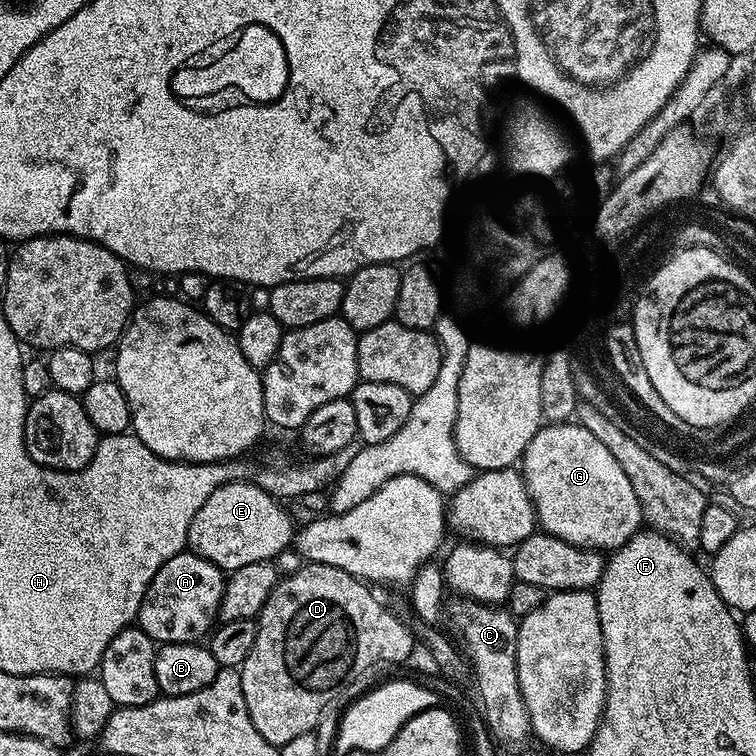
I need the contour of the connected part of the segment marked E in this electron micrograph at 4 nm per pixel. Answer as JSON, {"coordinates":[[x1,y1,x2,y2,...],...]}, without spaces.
{"coordinates":[[251,482,227,484,202,505,190,522,187,547,214,566,235,570,254,562,272,562,280,552,289,551,294,525,283,503]]}

